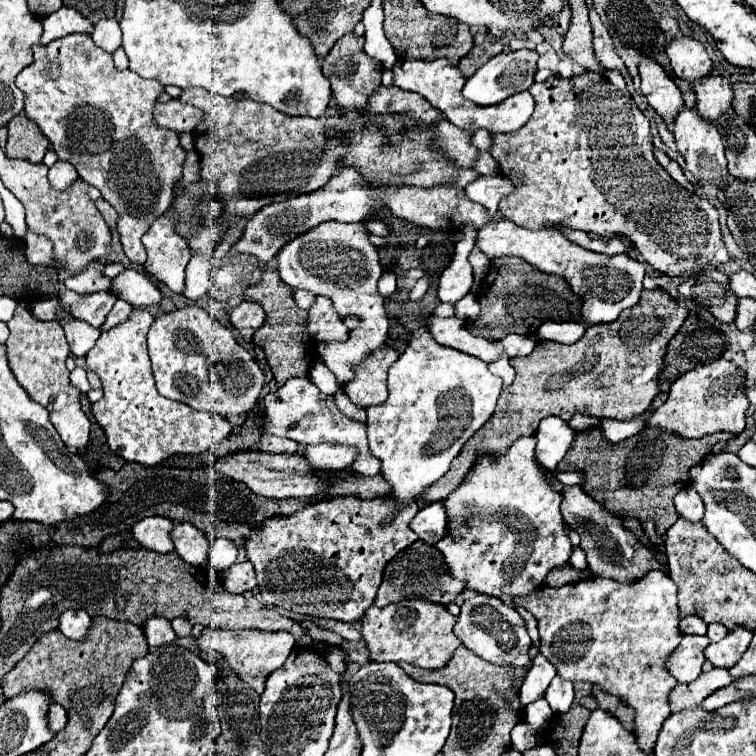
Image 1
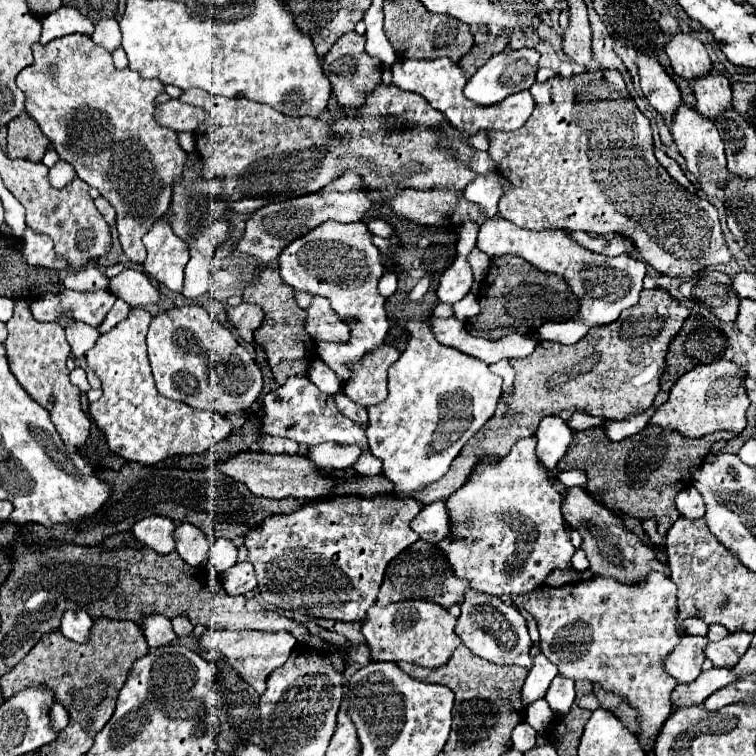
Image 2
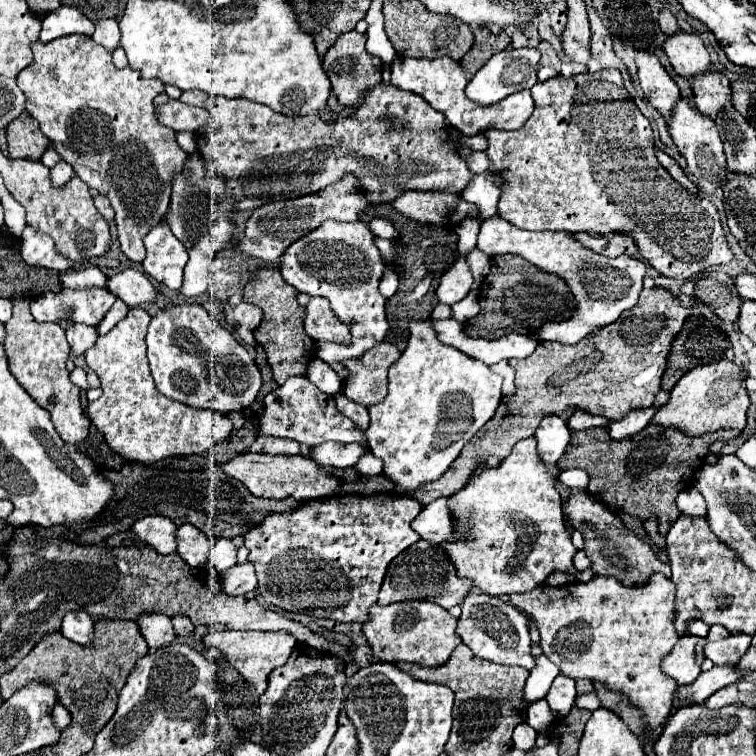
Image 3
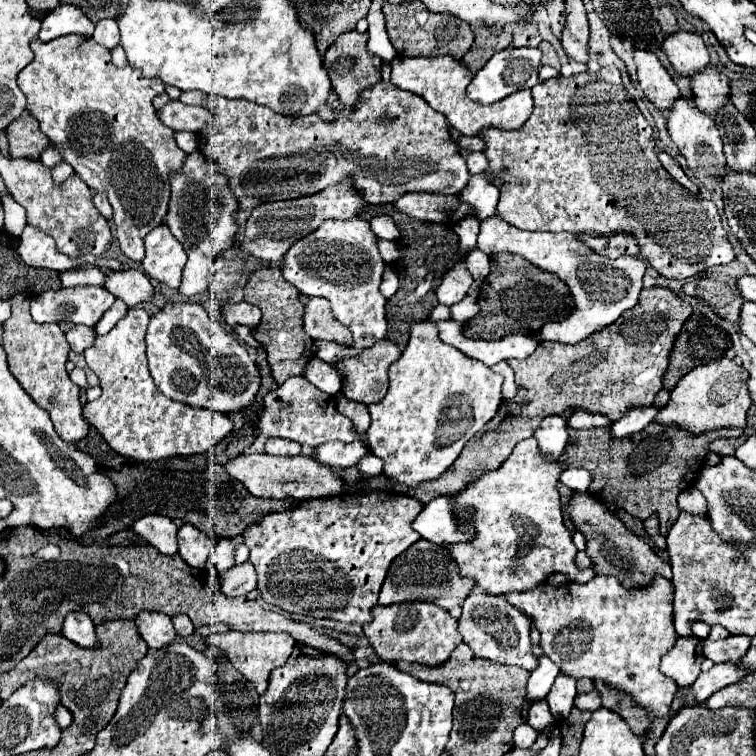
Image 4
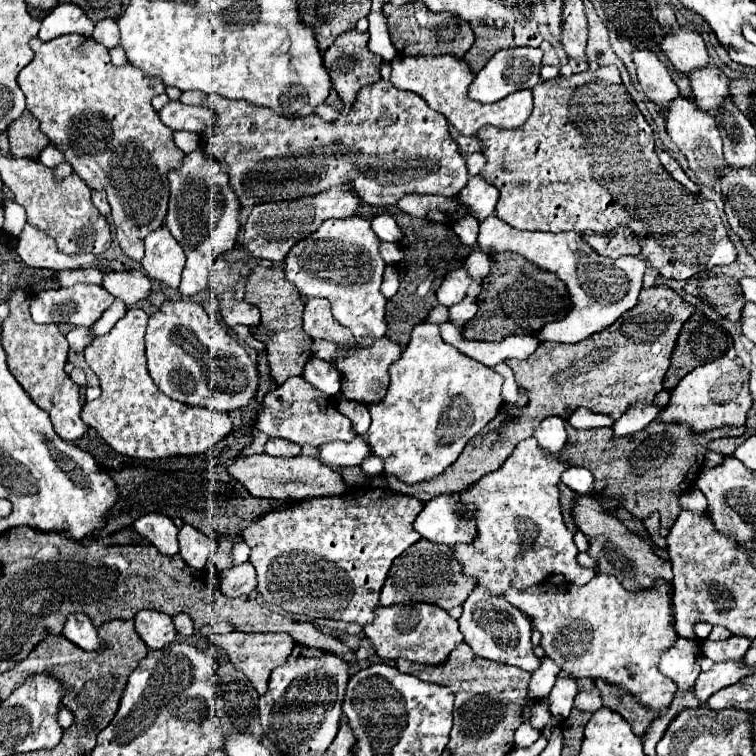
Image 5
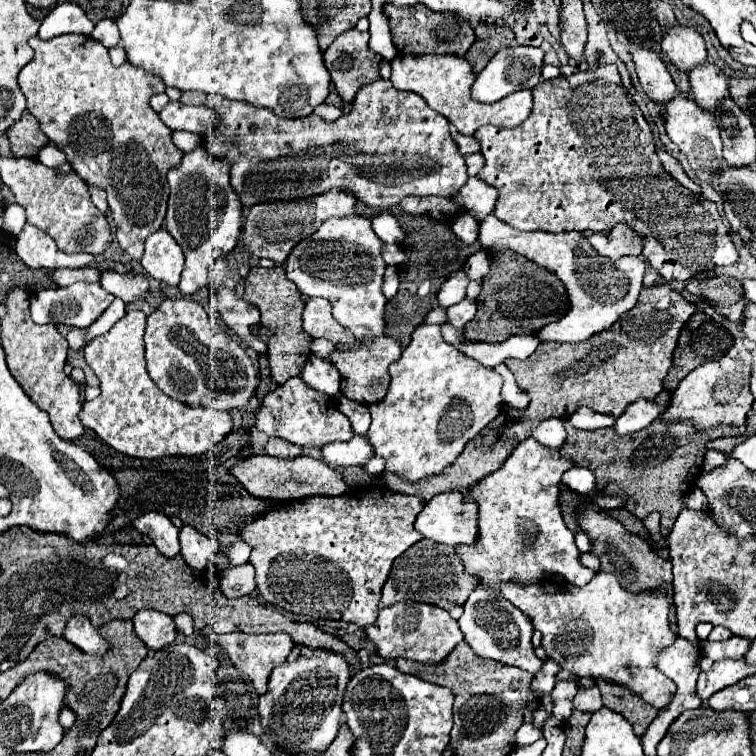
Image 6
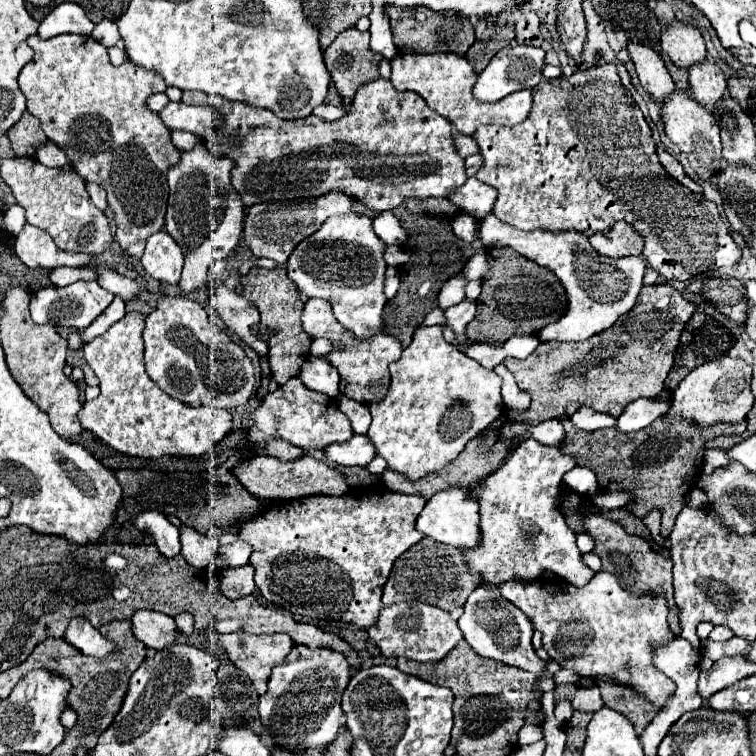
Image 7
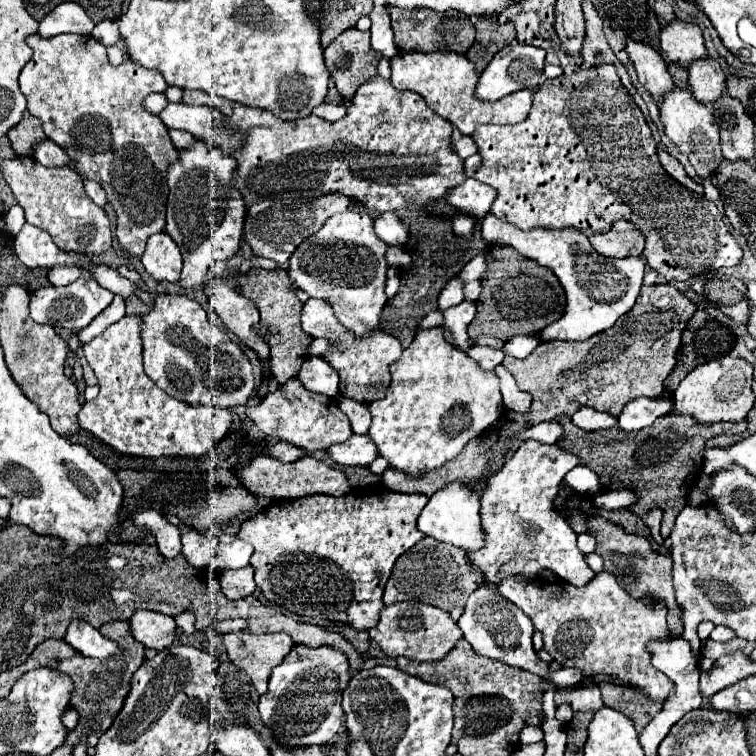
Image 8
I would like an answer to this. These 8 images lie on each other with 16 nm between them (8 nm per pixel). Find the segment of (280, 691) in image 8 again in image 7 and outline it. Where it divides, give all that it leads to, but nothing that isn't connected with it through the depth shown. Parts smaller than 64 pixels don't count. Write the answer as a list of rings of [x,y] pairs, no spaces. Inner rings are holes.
[[[294,646],[284,664],[272,670],[268,692],[260,696],[258,704],[262,726],[268,730],[272,742],[290,752],[304,752],[306,748],[318,748],[324,752],[342,728],[344,712],[340,704],[348,680],[350,666],[340,652]]]

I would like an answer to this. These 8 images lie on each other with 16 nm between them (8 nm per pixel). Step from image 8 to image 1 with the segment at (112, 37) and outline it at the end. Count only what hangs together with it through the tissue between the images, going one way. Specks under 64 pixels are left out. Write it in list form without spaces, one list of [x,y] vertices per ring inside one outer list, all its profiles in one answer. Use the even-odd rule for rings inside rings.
[[[112,18],[112,20],[100,20],[96,26],[94,26],[94,32],[92,32],[92,40],[96,46],[100,46],[102,50],[106,52],[116,52],[116,48],[122,46],[122,38],[120,38],[120,26],[118,22]]]

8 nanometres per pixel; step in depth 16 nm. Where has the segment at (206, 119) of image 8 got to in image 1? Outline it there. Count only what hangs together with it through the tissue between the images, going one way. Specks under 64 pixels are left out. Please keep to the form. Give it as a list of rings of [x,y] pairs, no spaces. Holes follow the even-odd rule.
[[[170,100],[168,104],[154,104],[154,122],[160,128],[168,128],[174,132],[192,132],[202,120],[204,120],[204,112],[184,104],[180,100]]]

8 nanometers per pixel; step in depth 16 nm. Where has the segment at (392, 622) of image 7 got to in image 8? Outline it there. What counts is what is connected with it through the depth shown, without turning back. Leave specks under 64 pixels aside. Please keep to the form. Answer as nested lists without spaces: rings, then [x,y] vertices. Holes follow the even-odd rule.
[[[398,602],[382,608],[378,624],[370,628],[368,634],[370,634],[370,640],[374,640],[386,656],[392,656],[392,658],[404,656],[420,662],[442,660],[462,638],[458,624],[450,618],[448,612],[430,604],[408,604],[408,602]]]

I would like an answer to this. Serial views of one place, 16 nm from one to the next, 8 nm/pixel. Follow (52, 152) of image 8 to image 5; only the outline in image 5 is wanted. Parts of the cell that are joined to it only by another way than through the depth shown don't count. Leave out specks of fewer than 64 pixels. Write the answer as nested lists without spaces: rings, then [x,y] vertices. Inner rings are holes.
[[[50,144],[50,146],[46,146],[44,148],[44,152],[40,152],[40,158],[38,158],[44,166],[48,166],[48,168],[54,168],[56,164],[60,164],[60,162],[64,162],[64,156]]]

